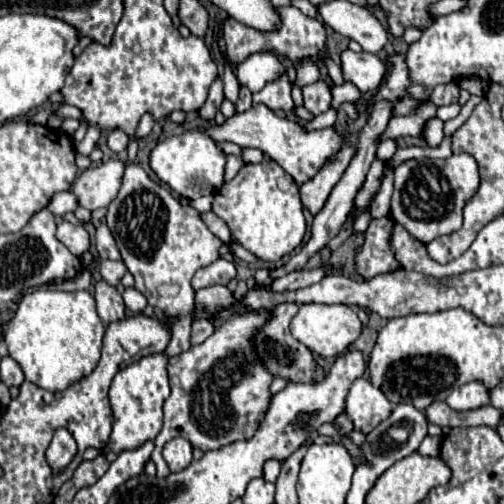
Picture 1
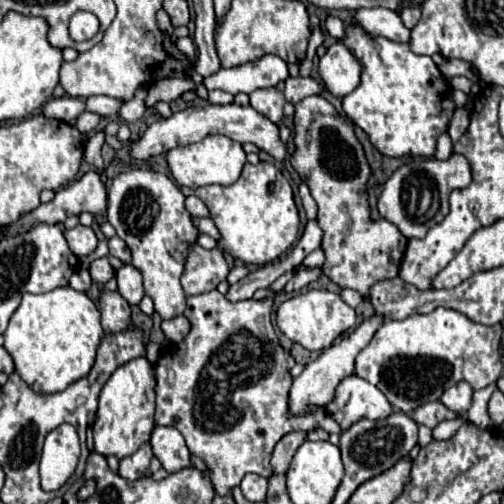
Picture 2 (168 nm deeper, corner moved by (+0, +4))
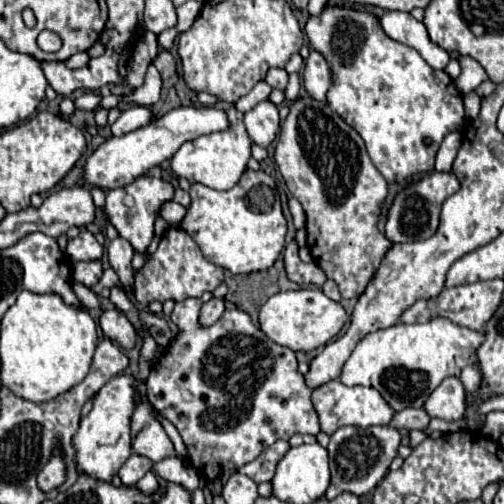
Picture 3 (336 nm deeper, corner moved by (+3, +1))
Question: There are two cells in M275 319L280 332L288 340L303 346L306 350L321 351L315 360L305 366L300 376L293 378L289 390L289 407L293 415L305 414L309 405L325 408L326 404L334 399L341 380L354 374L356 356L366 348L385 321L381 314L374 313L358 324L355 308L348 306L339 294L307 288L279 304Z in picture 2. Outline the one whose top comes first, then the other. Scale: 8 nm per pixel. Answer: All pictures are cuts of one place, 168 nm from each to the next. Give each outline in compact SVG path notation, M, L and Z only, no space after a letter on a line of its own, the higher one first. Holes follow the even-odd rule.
M307 288L279 304L275 319L280 332L288 340L309 351L324 351L358 324L355 308L348 306L339 294L328 290L308 290Z
M378 313L363 319L363 322L357 324L354 329L351 329L351 331L341 336L339 340L333 342L329 348L321 351L321 354L315 360L305 366L300 376L293 378L289 390L289 407L293 415L305 414L309 405L325 408L326 404L334 399L338 384L344 378L354 374L356 356L370 343L378 328L382 326L383 321L385 321L385 317Z

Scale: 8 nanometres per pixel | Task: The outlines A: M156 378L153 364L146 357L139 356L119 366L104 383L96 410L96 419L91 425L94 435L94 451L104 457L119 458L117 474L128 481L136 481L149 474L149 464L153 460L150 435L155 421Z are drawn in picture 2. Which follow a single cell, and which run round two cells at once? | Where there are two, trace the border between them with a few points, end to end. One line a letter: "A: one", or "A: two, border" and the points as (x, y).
A: two, border (148, 443), (142, 443), (130, 455), (119, 459)

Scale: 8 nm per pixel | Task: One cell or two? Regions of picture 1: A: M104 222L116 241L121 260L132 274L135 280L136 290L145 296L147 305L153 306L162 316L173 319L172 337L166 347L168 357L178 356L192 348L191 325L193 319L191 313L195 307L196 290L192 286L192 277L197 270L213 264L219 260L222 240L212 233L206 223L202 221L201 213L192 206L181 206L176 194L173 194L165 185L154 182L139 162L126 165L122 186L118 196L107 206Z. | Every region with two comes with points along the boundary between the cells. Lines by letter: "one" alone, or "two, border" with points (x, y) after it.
A: one

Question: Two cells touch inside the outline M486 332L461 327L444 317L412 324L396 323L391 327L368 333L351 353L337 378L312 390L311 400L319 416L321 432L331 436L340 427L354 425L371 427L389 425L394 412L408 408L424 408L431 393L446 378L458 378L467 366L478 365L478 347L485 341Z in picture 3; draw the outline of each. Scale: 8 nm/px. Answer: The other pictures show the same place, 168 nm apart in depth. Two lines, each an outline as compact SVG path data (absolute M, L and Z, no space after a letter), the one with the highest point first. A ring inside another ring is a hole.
M444 317L412 324L396 323L368 333L351 353L340 375L347 386L369 386L387 401L394 412L424 408L431 393L446 378L458 378L467 366L478 365L478 347L486 332L461 327Z
M340 378L312 390L311 400L319 416L321 432L329 436L340 427L348 425L364 428L389 425L394 416L394 409L387 404L376 389L360 385L347 386L340 381Z

